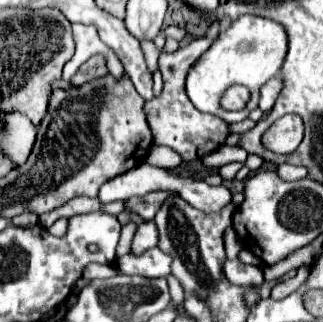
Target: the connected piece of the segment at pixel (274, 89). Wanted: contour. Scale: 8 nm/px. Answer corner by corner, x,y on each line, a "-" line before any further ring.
280,77
270,79
270,81
262,87
262,91
260,91
260,109
262,109
264,113
268,113
268,111
274,107
274,103
276,103
282,87
284,87
284,83
282,83

